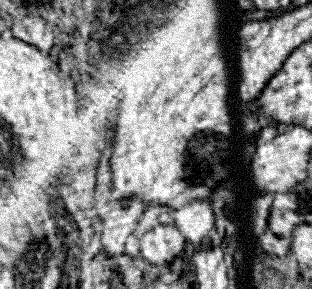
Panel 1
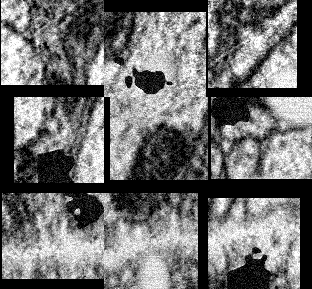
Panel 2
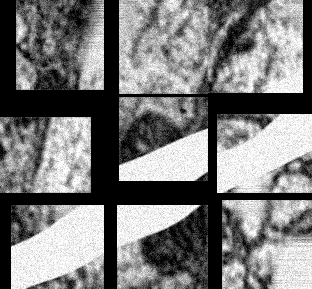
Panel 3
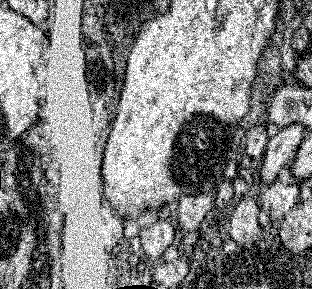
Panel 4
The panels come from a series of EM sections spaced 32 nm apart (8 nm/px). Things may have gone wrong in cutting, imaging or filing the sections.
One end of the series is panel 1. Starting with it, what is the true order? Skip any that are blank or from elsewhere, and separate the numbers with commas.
1, 2, 4, 3

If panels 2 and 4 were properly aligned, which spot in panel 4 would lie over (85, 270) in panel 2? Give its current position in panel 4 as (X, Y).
(115, 262)

